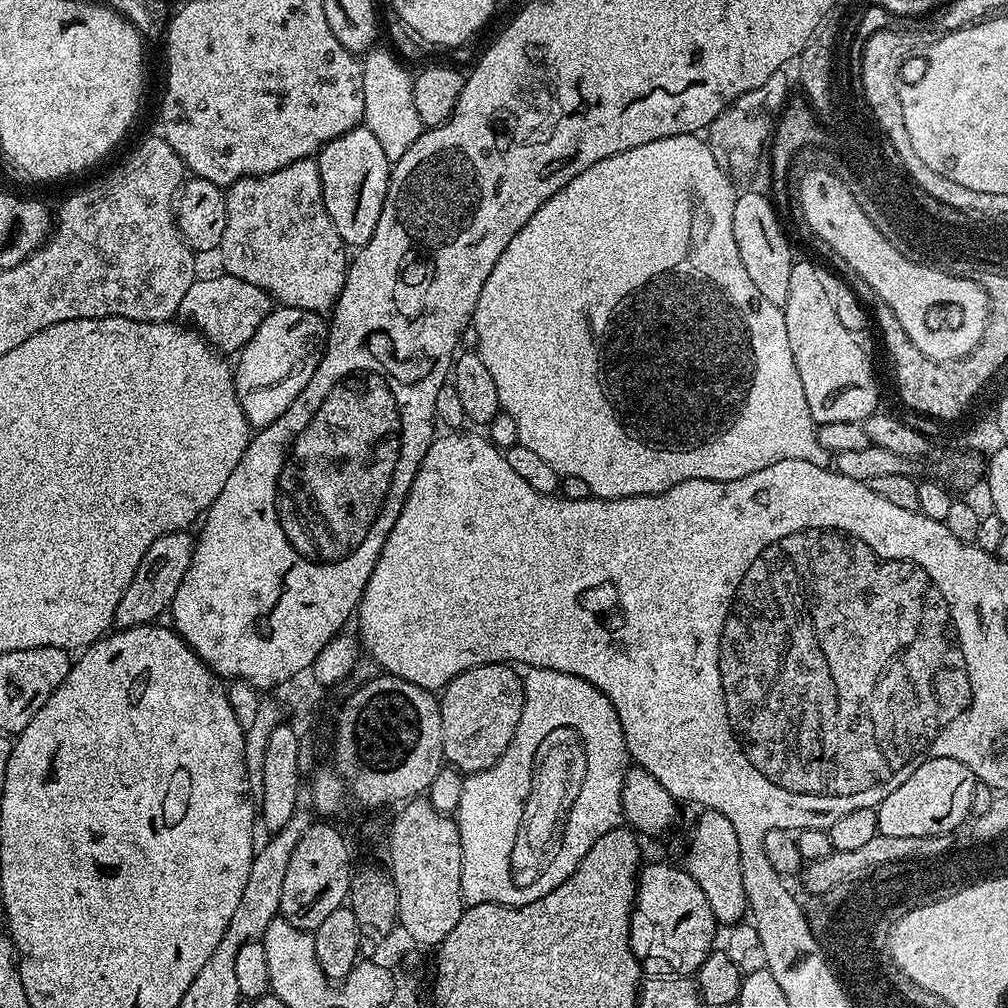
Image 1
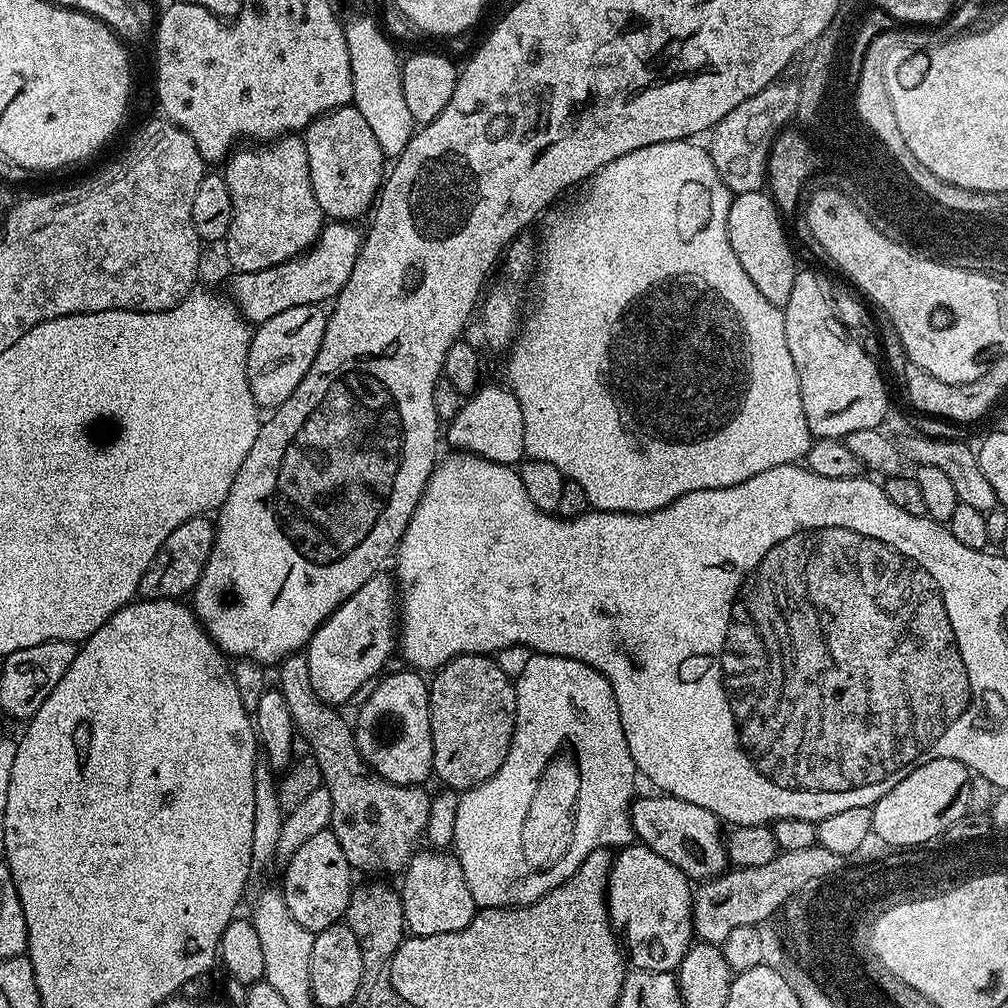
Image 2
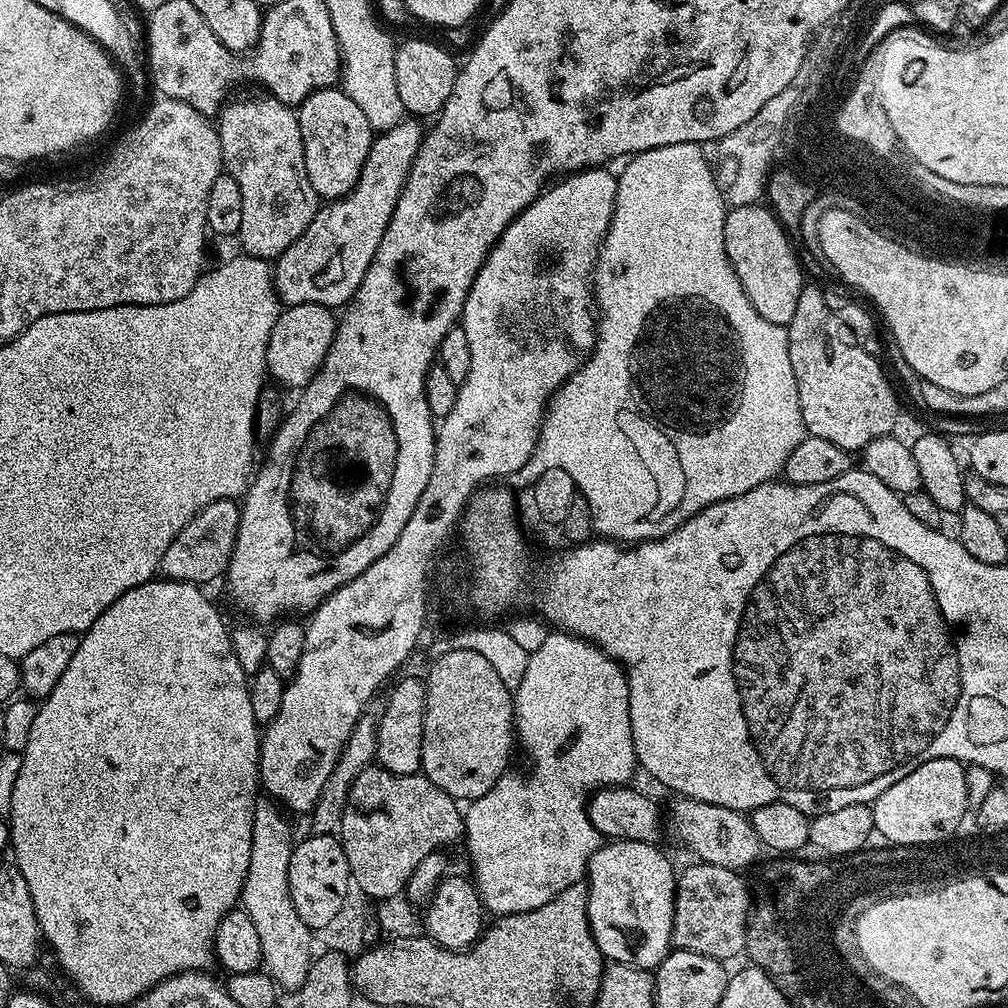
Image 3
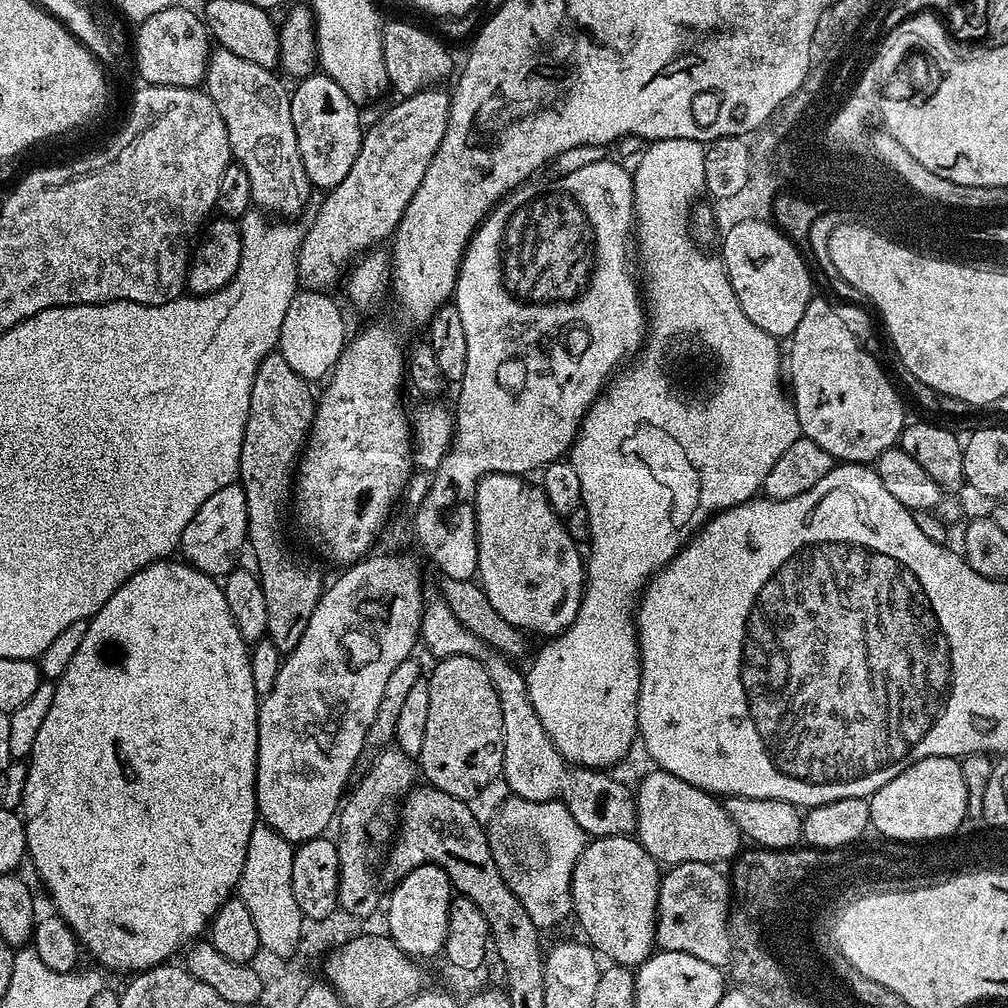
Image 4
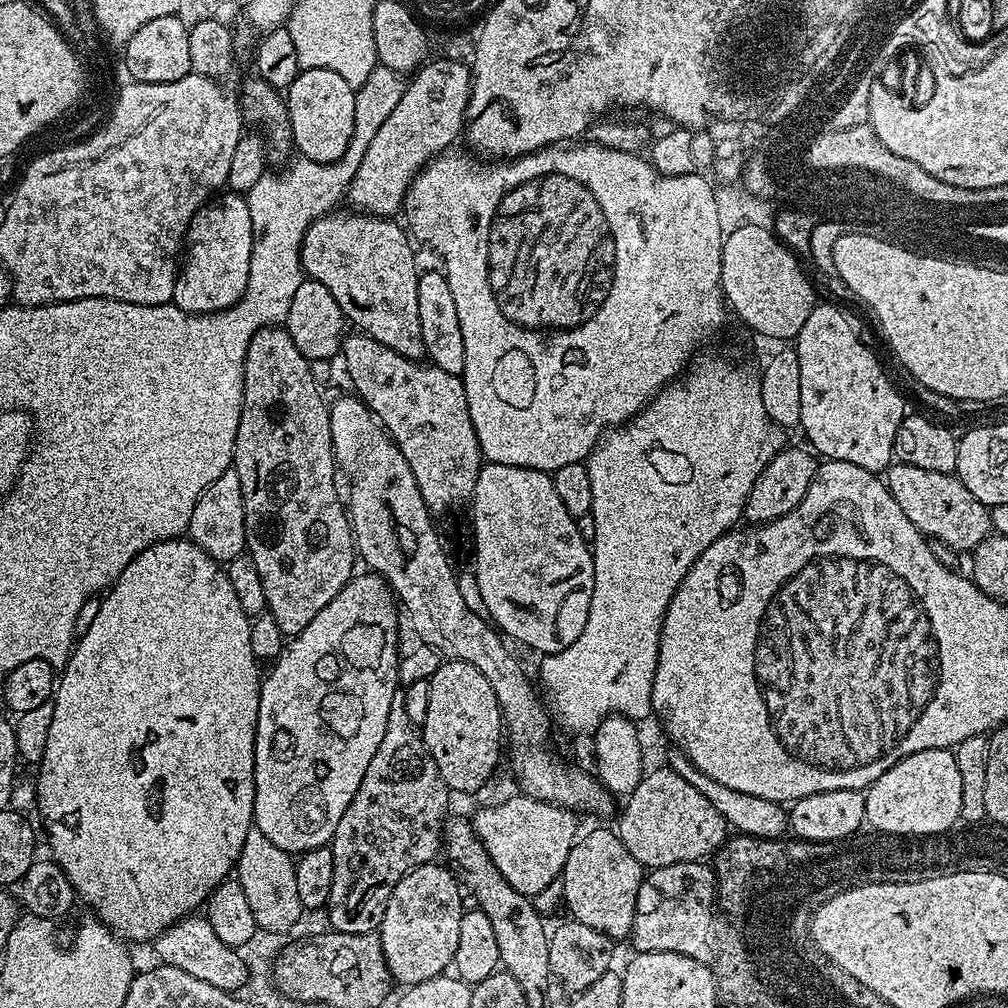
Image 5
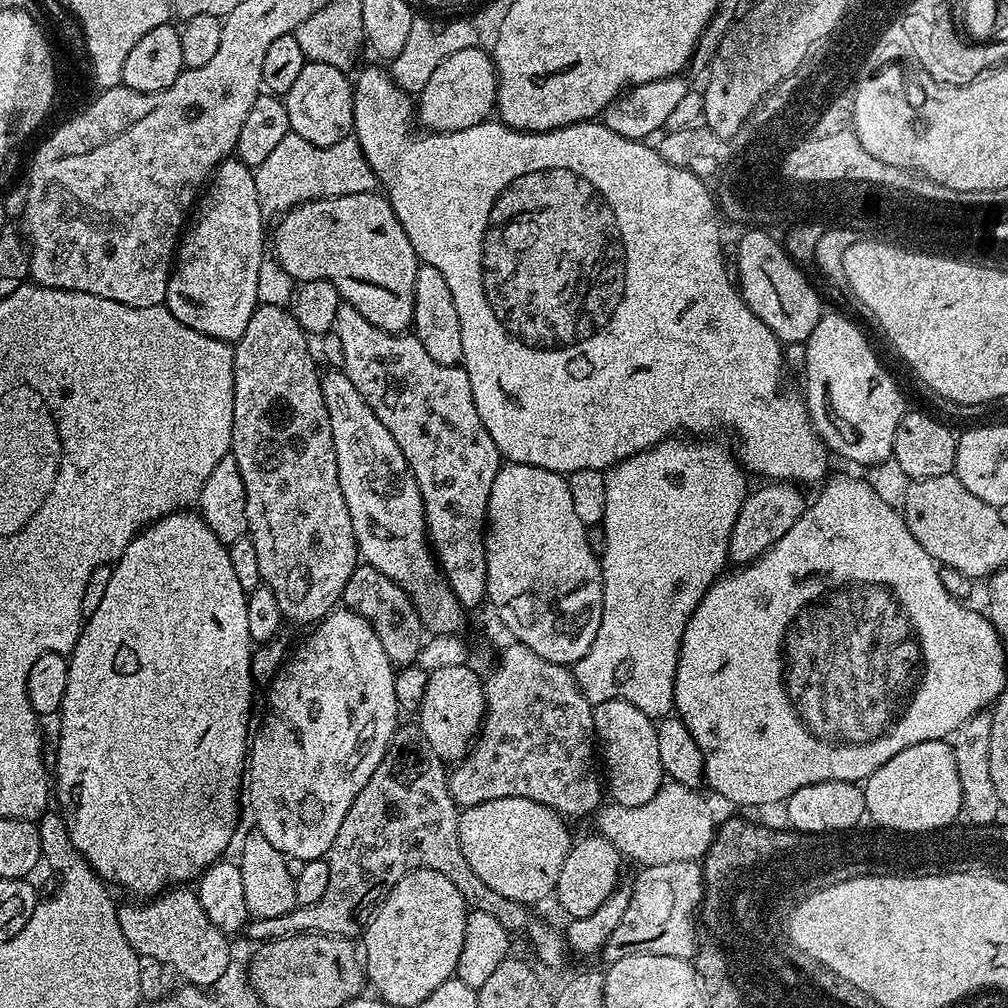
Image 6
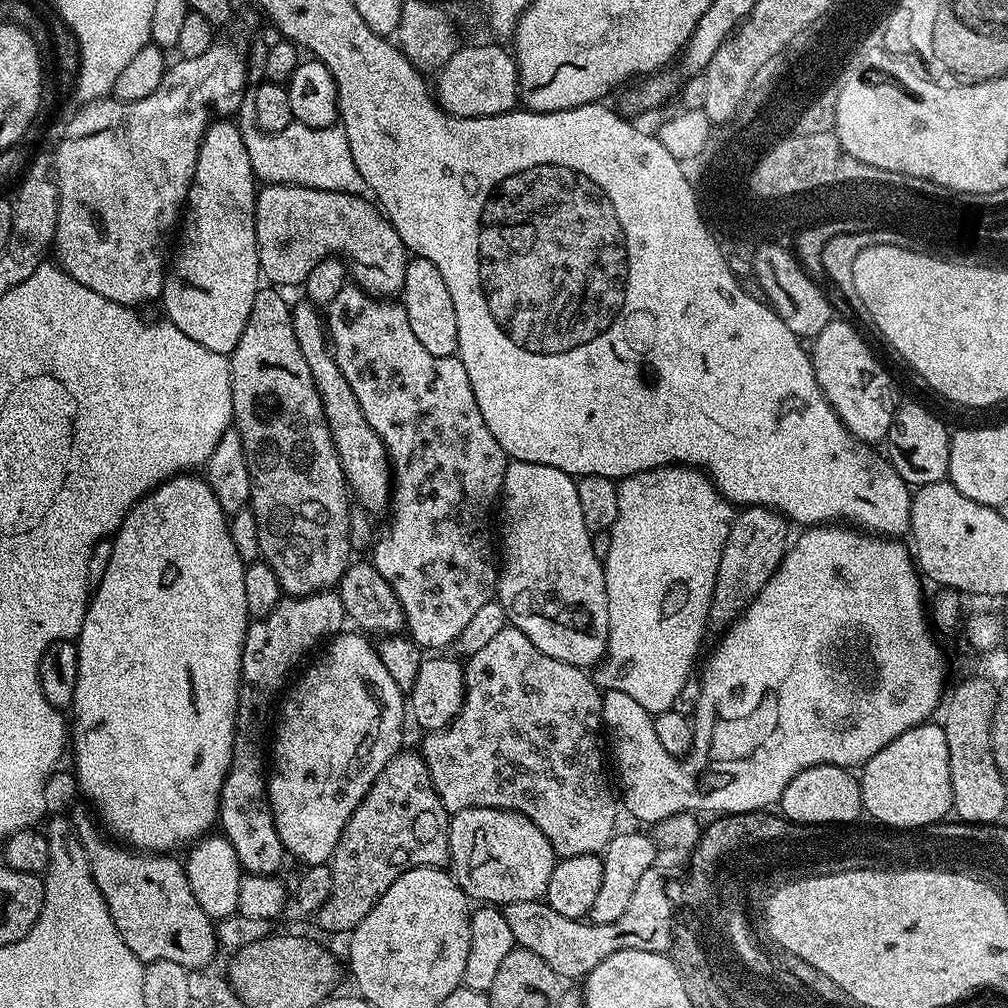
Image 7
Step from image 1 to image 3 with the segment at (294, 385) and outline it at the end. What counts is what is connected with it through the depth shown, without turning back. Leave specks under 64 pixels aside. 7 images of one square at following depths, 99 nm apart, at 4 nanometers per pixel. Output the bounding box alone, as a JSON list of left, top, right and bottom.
[266,304,338,390]

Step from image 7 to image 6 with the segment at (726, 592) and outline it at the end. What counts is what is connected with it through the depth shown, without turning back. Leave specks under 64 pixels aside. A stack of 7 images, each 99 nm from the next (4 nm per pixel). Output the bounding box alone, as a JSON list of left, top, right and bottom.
[728,482,806,566]

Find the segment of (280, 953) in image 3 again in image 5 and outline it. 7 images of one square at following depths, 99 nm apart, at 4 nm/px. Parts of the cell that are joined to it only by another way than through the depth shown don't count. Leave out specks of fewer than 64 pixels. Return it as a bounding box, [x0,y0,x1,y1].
[234,826,301,934]

